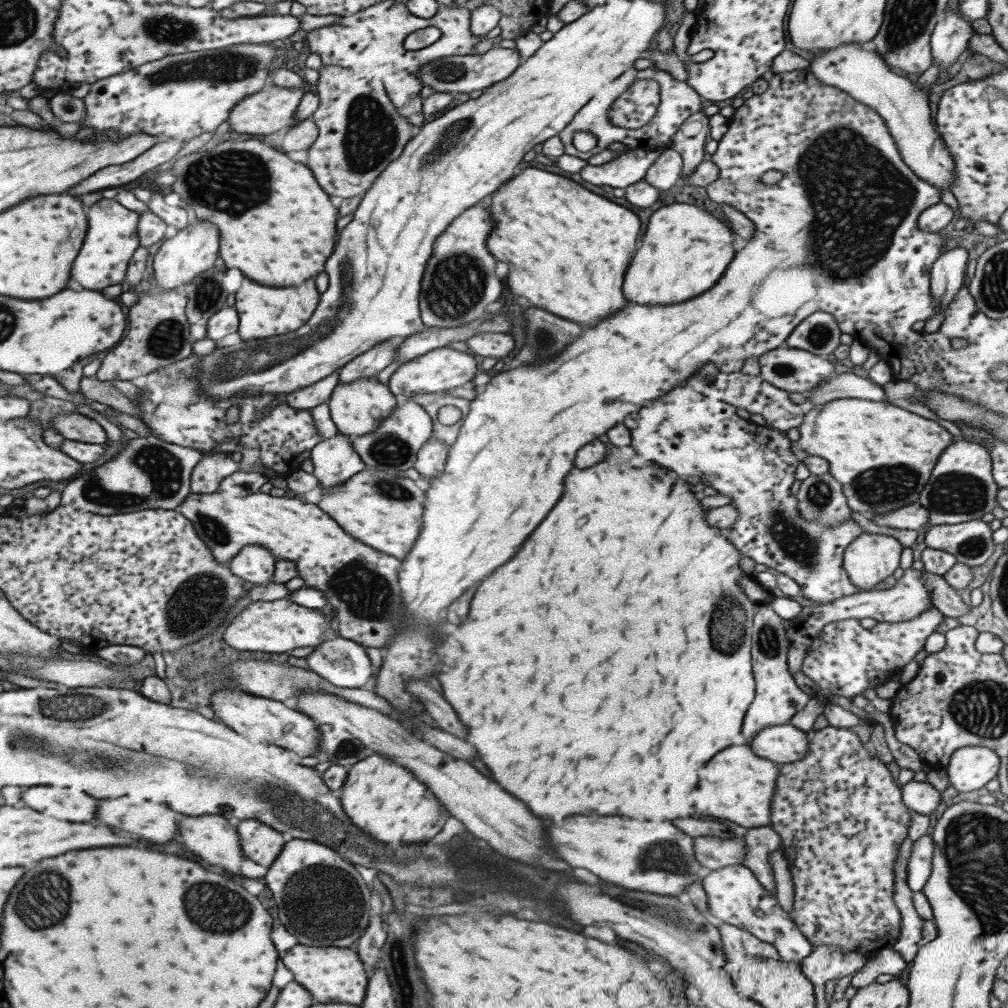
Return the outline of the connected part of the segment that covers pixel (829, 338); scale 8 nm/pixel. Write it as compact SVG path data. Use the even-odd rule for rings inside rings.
M816 310L797 323L784 340L783 346L806 350L825 358L839 346L839 336L841 332L831 314Z

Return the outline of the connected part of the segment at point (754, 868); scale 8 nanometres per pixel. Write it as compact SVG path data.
M767 826L747 829L741 840L745 844L743 865L753 873L761 886L774 896L775 881L767 857L770 851L779 850L781 839Z

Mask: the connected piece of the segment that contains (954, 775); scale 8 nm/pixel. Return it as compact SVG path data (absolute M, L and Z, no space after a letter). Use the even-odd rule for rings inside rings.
M964 746L954 750L944 768L948 784L959 792L971 792L996 778L999 757L985 746Z

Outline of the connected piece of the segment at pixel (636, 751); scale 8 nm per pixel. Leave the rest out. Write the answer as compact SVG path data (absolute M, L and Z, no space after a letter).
M609 448L605 458L591 468L571 468L563 484L565 490L555 508L521 544L521 552L517 552L509 562L499 566L477 586L467 618L455 628L451 624L442 626L447 636L439 650L457 650L457 660L443 660L445 664L441 674L438 670L437 680L441 682L443 698L451 704L459 722L467 728L465 740L479 754L487 770L493 772L491 778L497 780L503 790L509 790L509 794L521 800L535 816L622 816L635 822L667 822L673 818L694 817L697 812L693 804L699 800L699 793L690 793L690 799L687 799L687 794L697 784L697 770L715 752L735 742L741 732L741 718L754 697L750 643L756 605L743 594L738 583L741 577L747 575L739 566L740 552L729 542L724 530L710 527L705 522L707 508L699 503L699 495L689 490L690 485L685 483L684 477L639 456L632 448Z

